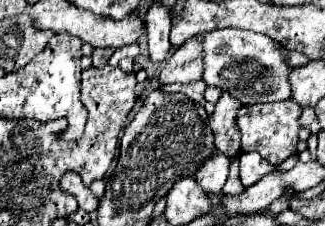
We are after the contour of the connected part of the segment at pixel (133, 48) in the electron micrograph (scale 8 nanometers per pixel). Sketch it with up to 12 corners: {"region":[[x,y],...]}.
{"region":[[139,43],[115,49],[109,59],[111,67],[118,67],[123,57],[137,57],[143,53]]}

